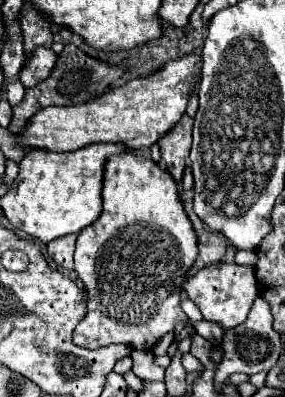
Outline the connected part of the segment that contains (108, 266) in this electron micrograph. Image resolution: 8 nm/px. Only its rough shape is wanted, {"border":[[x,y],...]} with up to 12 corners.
{"border":[[109,157],[77,237],[73,343],[151,351],[197,237],[175,179]]}

